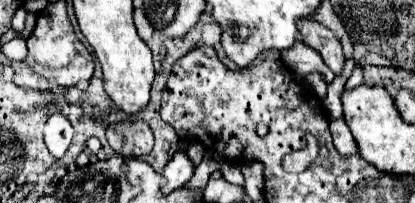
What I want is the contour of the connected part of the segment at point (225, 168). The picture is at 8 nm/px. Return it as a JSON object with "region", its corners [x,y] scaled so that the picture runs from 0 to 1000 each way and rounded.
{"region":[[[542,798],[533,828],[535,867],[557,906],[586,916],[590,892],[581,828],[554,798]]]}

